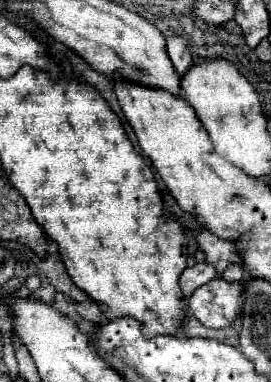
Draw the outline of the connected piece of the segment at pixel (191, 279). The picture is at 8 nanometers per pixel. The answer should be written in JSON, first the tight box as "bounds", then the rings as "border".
{"bounds":[181,263,215,301],"border":[[[197,263],[189,269],[185,269],[181,273],[181,291],[183,291],[183,299],[187,301],[191,297],[191,293],[201,287],[203,283],[215,279],[215,269],[209,265],[209,263]]]}

